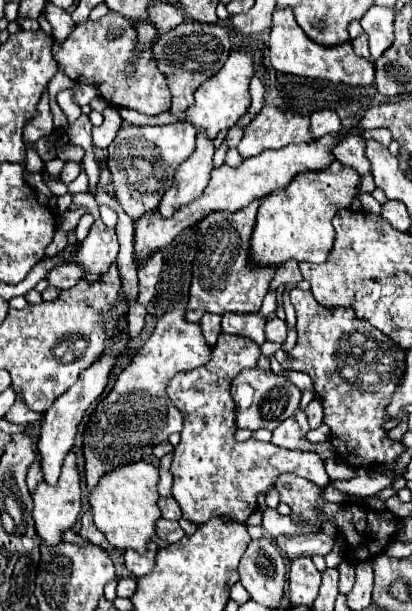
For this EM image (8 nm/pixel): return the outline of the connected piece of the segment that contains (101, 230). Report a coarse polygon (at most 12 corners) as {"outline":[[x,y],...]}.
{"outline":[[101,219],[81,243],[77,261],[85,279],[99,279],[117,259],[115,229]]}

